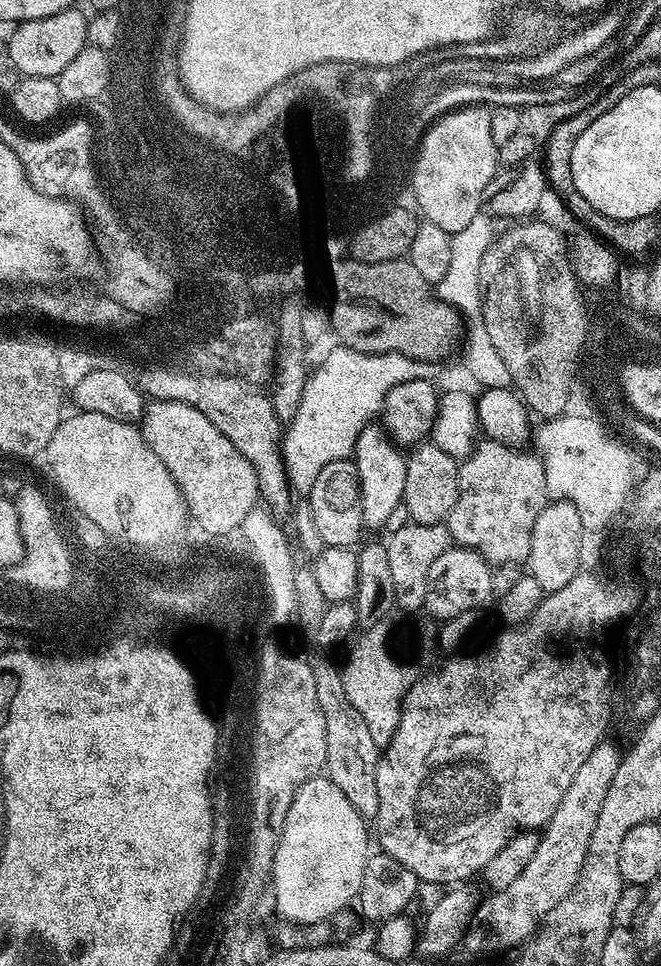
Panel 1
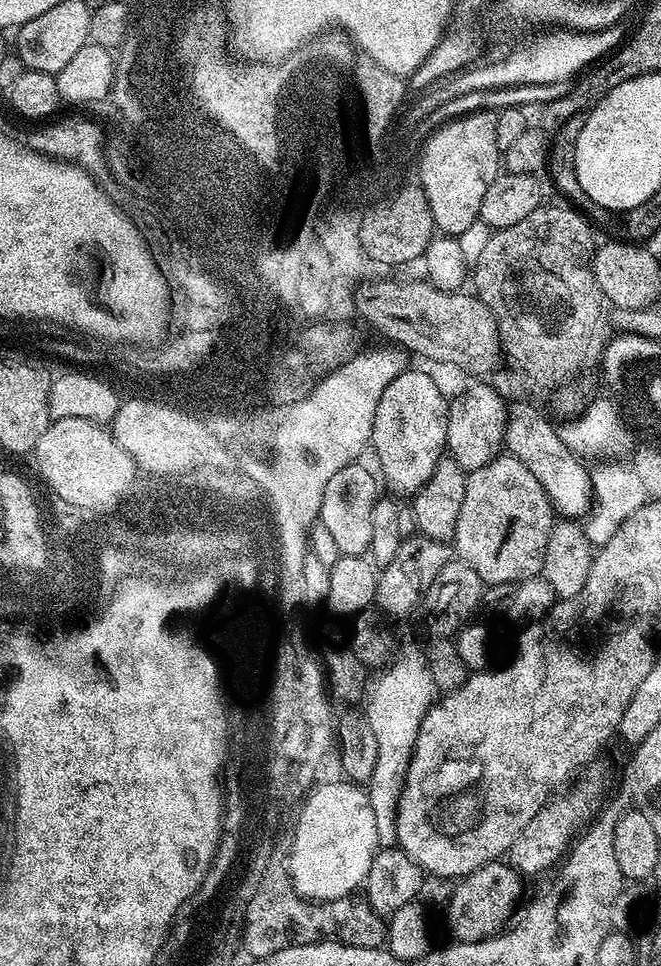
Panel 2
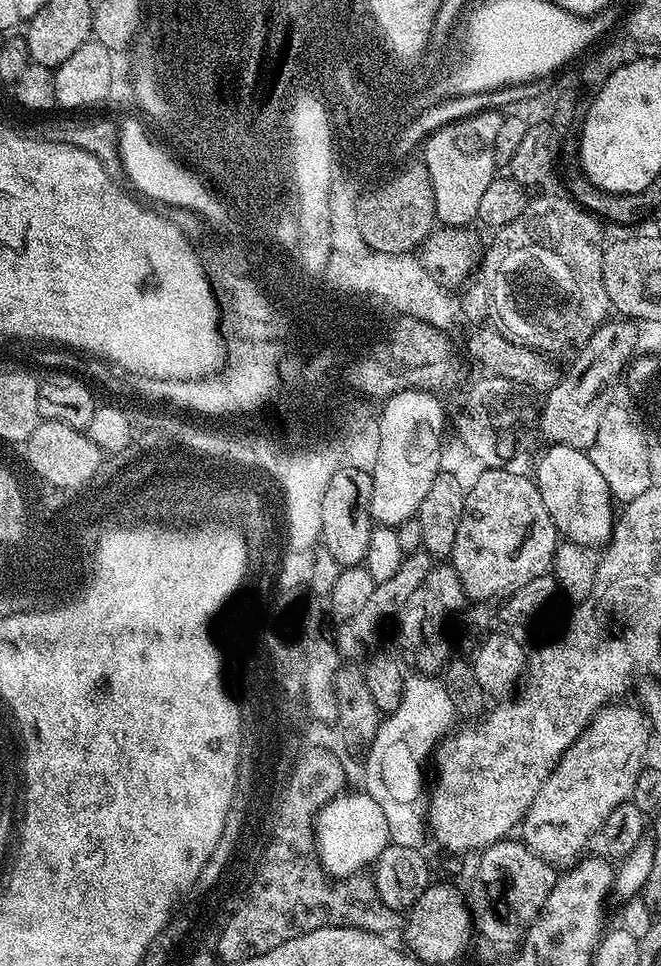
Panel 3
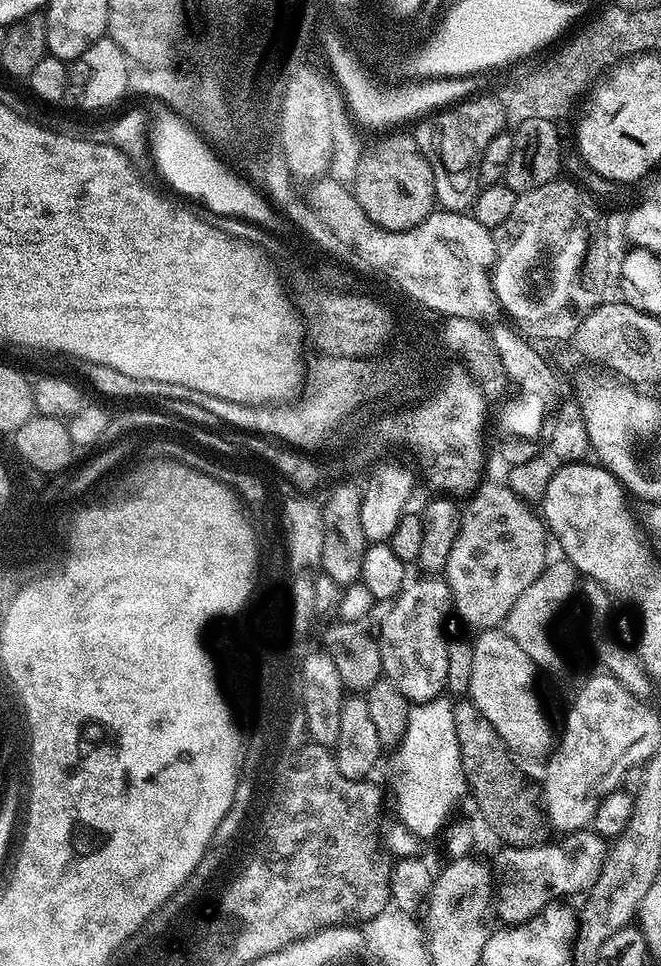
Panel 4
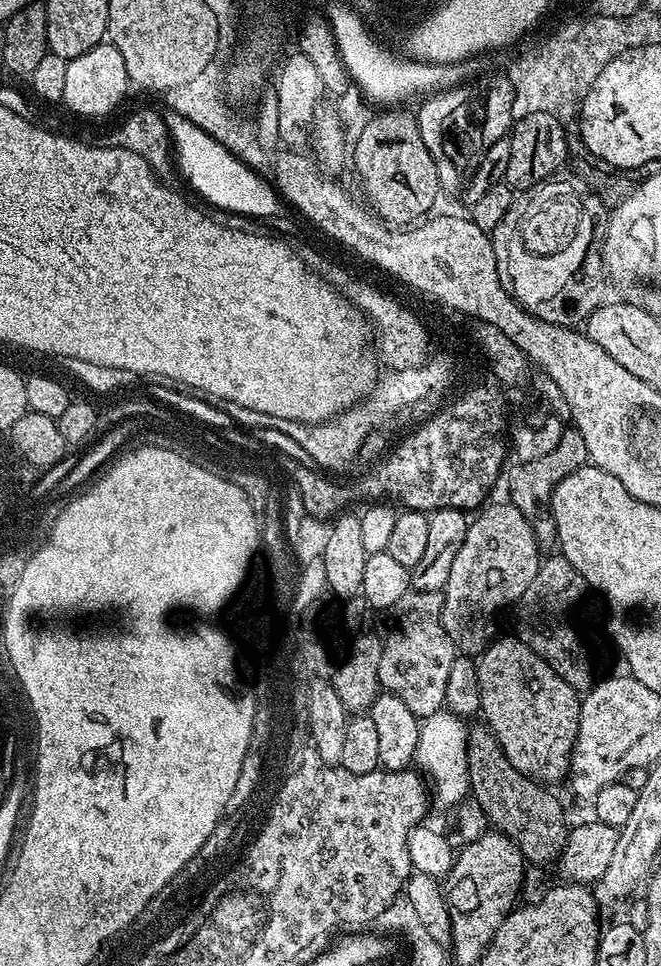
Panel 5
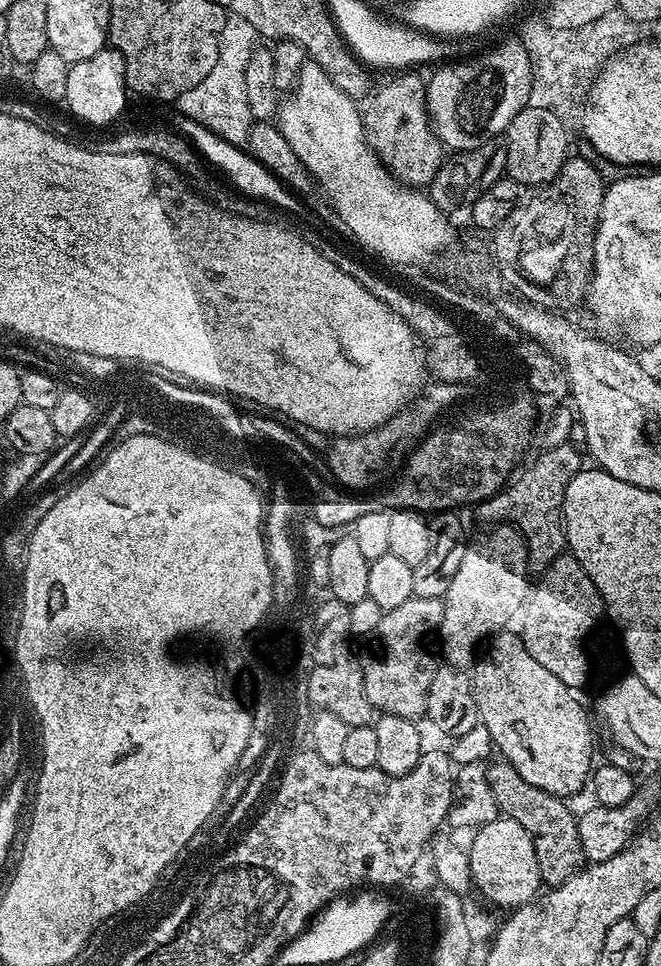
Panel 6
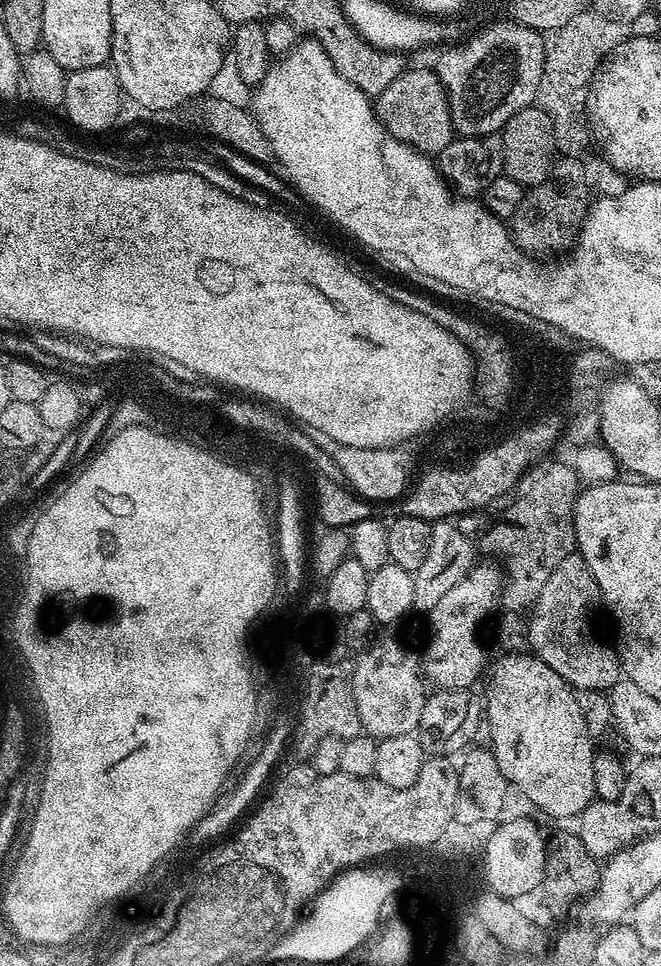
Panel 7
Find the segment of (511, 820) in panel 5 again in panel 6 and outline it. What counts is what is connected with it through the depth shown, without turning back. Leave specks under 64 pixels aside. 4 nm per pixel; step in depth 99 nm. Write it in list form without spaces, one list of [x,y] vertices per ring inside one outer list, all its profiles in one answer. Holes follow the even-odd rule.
[[[507,762],[487,765],[489,788],[493,794],[499,815],[518,822],[526,834],[530,834],[534,844],[534,854],[538,858],[540,879],[548,888],[557,888],[574,878],[585,863],[580,826],[577,813],[567,808],[565,801],[559,796],[551,796],[549,792],[530,786],[515,772]]]

